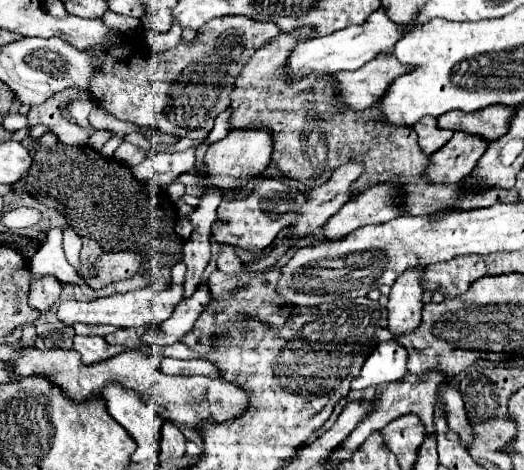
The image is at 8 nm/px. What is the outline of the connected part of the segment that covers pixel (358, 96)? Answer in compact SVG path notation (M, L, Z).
M380 54L354 72L338 72L338 104L342 108L366 110L380 100L394 78L410 72L406 64L398 62L394 54Z

